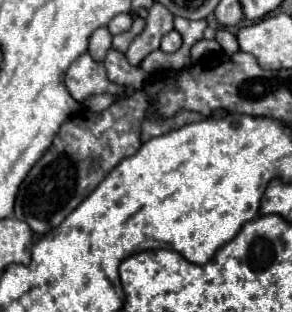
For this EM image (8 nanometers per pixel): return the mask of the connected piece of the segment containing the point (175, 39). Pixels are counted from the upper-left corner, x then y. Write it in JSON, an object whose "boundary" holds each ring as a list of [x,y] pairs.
{"boundary":[[[174,29],[169,34],[165,34],[161,40],[161,50],[165,53],[173,53],[179,50],[179,46],[181,46],[181,36]]]}

